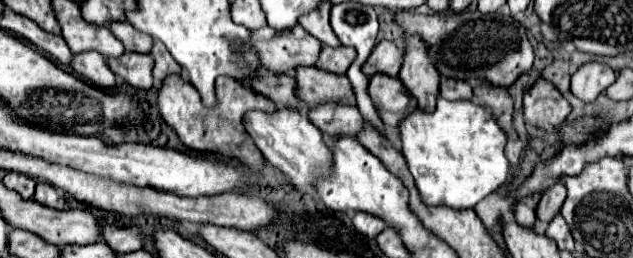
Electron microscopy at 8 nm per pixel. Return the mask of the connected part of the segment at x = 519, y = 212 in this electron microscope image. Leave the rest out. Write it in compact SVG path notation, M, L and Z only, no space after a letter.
M534 193L526 199L520 199L514 207L514 217L518 221L518 225L522 227L528 227L528 229L534 229L536 227L536 205L540 201L540 193Z

